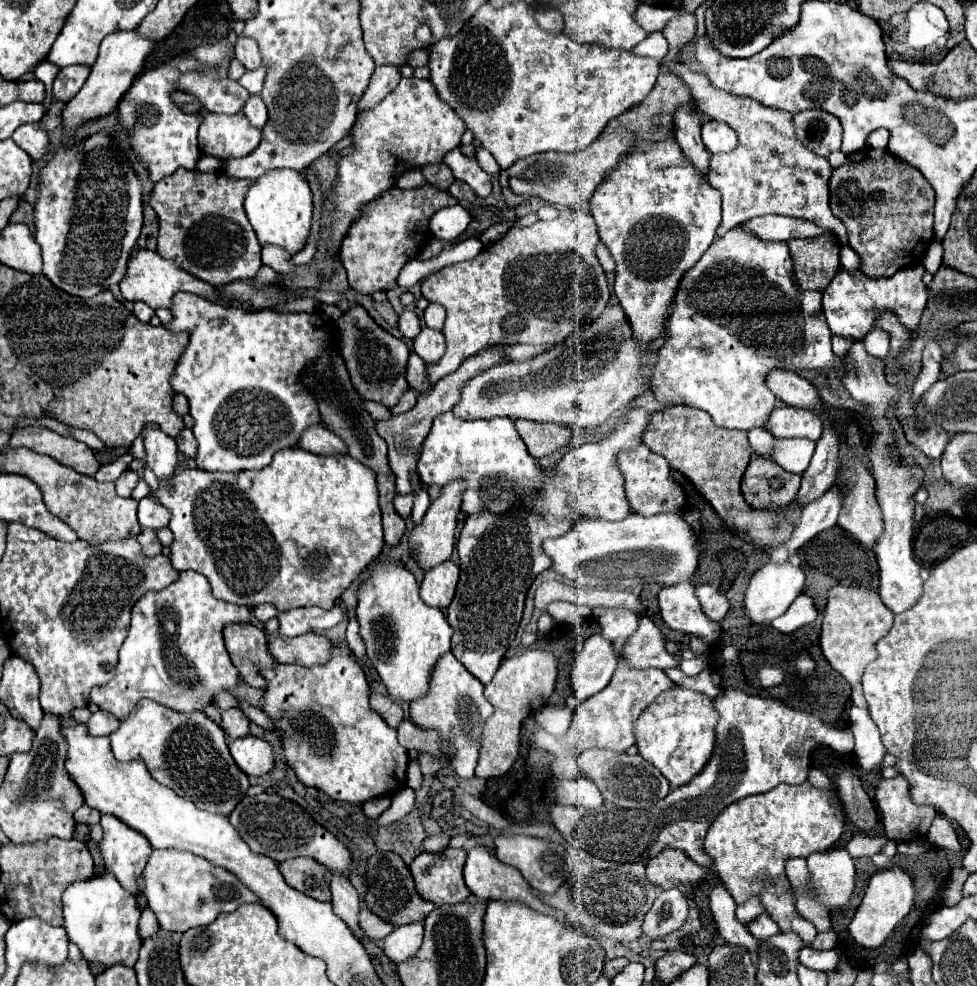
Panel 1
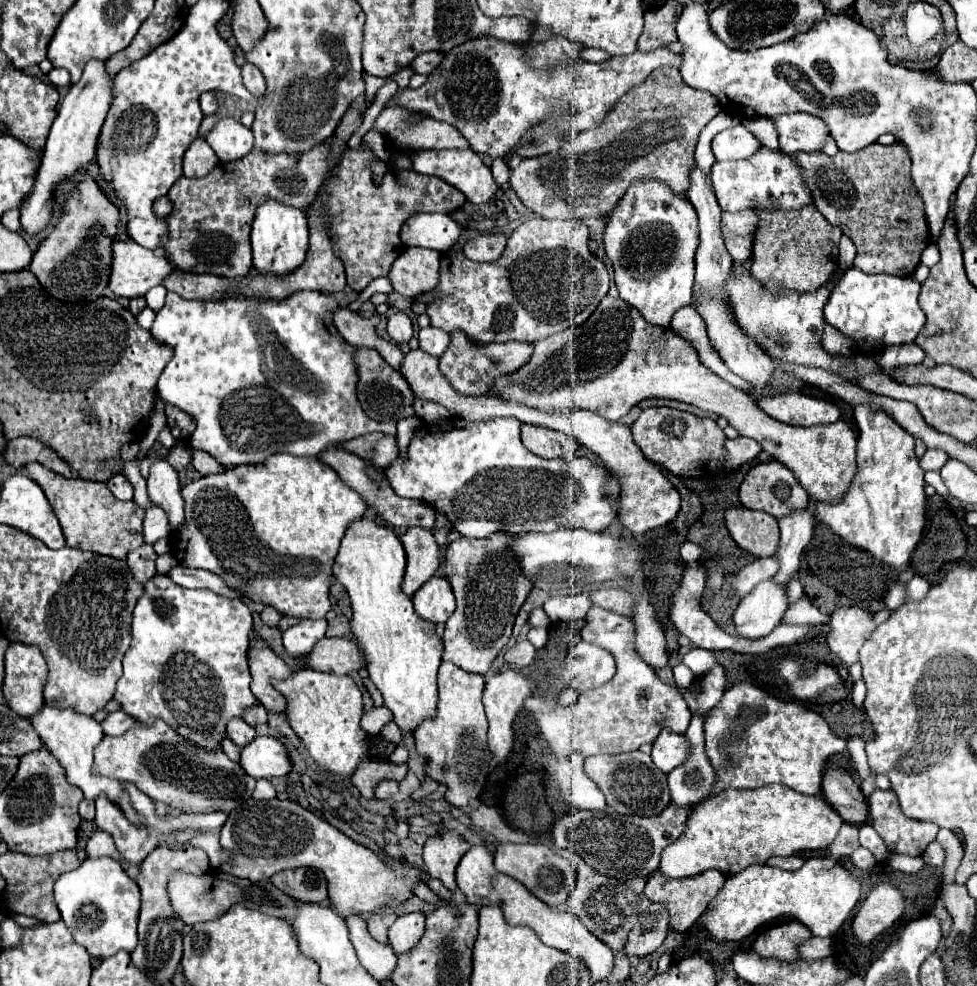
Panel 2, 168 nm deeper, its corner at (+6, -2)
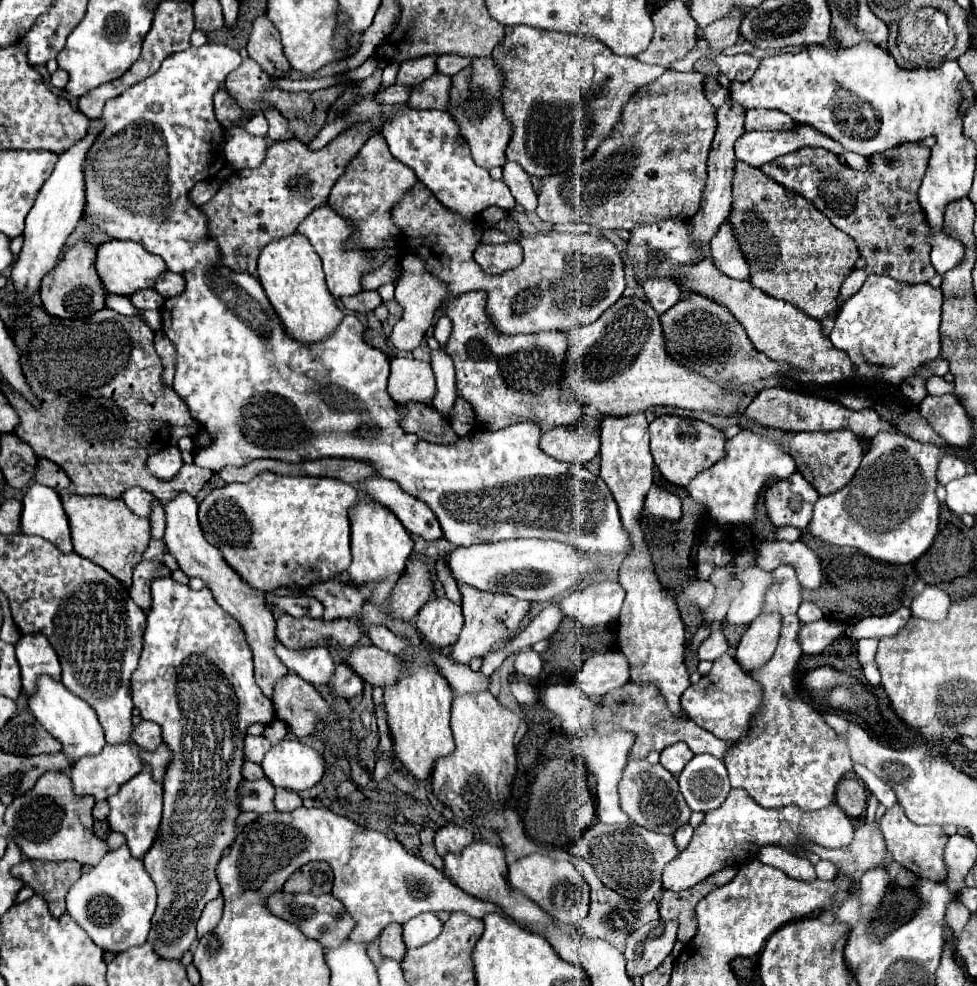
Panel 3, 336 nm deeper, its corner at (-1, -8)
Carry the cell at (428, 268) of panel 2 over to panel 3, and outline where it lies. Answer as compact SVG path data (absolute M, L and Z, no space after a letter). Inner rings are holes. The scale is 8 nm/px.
M406 254L402 258L402 278L398 280L398 284L395 284L394 297L404 308L404 316L400 318L400 322L394 326L394 330L390 334L390 342L394 348L404 350L404 352L412 352L422 342L426 330L432 324L436 308L446 298L446 292L448 290L444 288L444 284L440 284L440 280L432 278L432 274L426 272L424 262L416 254Z

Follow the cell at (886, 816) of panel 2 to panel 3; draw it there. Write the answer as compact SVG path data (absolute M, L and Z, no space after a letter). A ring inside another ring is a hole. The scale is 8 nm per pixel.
M894 806L894 808L886 810L886 814L882 816L880 830L886 838L888 852L892 854L892 858L898 864L902 864L910 872L914 872L918 878L928 878L928 880L934 880L934 882L946 880L948 870L946 870L946 864L944 864L944 848L946 848L948 836L940 826L916 826L914 822L910 822L906 818L906 814L900 806Z

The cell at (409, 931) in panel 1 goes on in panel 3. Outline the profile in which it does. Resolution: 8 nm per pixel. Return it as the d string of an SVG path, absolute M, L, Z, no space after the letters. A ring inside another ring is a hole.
M418 914L404 924L406 948L418 948L432 942L442 932L442 922L436 914Z

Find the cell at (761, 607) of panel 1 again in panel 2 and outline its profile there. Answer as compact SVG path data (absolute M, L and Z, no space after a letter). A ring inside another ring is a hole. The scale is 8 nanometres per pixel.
M773 578L759 582L737 606L733 614L739 636L761 638L767 636L783 618L789 606L787 588L777 586Z

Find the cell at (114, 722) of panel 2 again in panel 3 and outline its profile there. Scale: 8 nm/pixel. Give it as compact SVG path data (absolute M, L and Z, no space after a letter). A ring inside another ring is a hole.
M144 720L142 724L138 724L138 726L134 728L132 740L134 740L140 748L144 748L144 750L148 750L148 752L154 752L158 746L164 744L164 740L162 740L162 728L160 728L156 722Z

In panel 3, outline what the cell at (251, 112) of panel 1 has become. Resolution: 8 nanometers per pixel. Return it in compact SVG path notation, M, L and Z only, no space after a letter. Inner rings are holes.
M264 114L252 116L252 118L246 122L244 130L250 132L250 134L256 134L256 136L266 136L266 132L268 132L268 122L266 122Z

